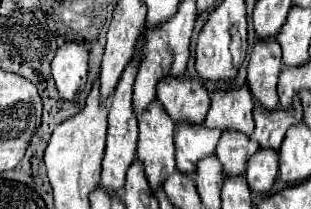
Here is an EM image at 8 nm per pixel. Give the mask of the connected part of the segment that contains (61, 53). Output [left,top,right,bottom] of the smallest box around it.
[51,43,89,101]

